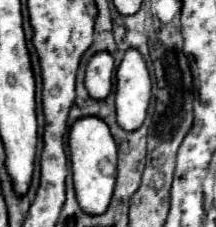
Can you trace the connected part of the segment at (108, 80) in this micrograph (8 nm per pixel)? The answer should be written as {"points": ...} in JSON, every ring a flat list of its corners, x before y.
{"points":[[104,51,92,55,92,59,86,65,86,89,90,97,104,99,110,93,112,87,112,73,114,73,114,57]]}

